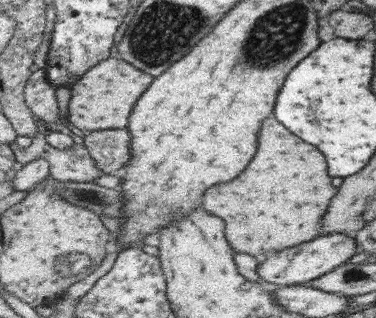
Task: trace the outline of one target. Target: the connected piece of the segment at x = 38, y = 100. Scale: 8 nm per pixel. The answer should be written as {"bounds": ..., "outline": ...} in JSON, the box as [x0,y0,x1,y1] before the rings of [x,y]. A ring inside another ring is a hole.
{"bounds":[28,68,61,123],"outline":[[[46,68],[37,70],[28,83],[28,104],[33,108],[35,115],[46,122],[57,123],[61,117],[57,88],[48,78]]]}

